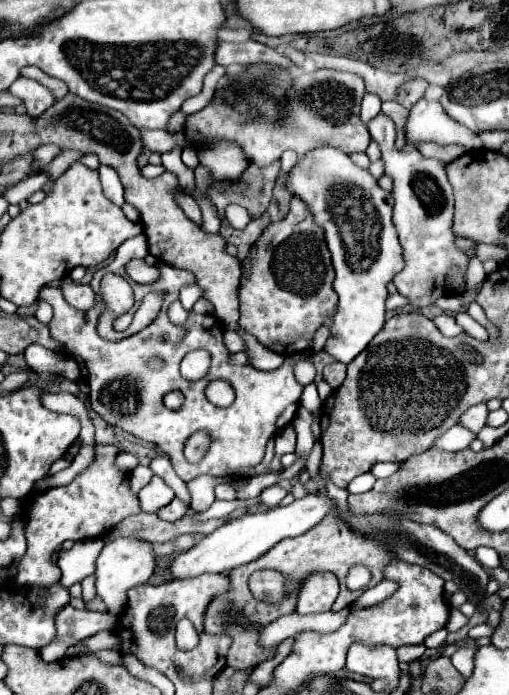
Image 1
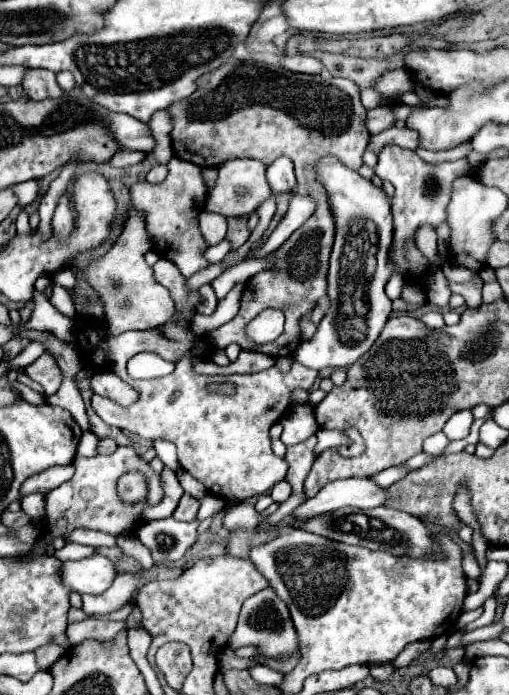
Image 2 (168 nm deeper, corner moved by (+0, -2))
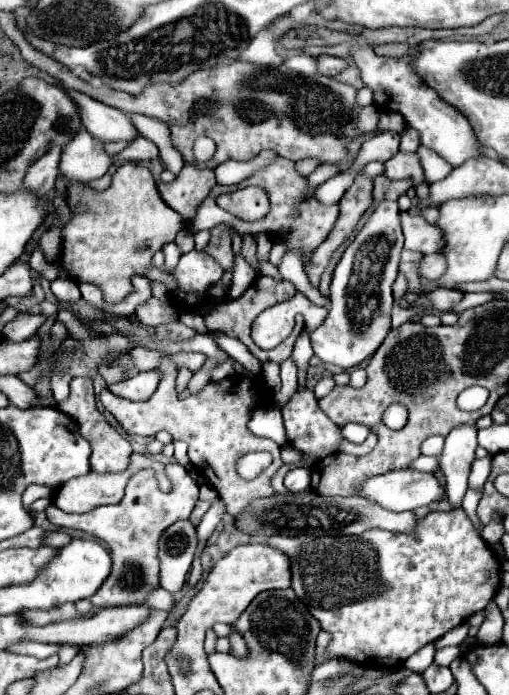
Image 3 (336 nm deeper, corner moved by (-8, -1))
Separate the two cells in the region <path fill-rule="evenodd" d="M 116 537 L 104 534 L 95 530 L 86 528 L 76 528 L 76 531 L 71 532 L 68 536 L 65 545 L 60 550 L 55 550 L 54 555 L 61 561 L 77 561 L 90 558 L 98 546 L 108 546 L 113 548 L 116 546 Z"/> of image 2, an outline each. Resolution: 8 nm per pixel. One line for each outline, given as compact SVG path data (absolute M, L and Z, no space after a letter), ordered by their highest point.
M76 528L76 531L71 532L67 540L94 547L108 546L109 548L113 548L116 546L116 537L86 528Z
M68 541L60 550L55 550L54 555L61 561L61 563L67 563L67 561L77 561L90 558L96 554L96 547L84 544L78 544L76 542Z

